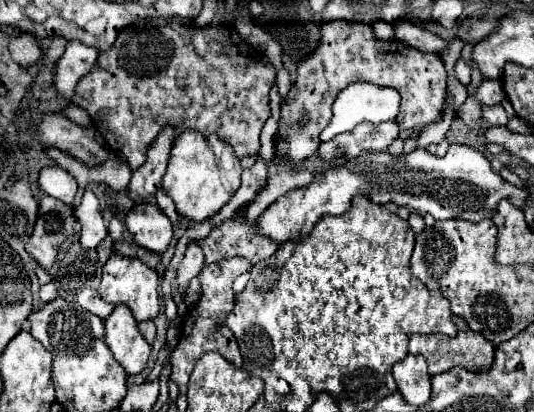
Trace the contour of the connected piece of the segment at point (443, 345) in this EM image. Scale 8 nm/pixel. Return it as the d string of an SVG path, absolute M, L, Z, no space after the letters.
M455 317L455 325L457 325L457 335L455 337L445 337L441 333L433 333L433 335L411 335L409 339L409 353L415 353L415 355L423 355L429 363L429 373L435 375L435 373L443 373L447 371L451 365L463 365L467 369L475 369L475 371L483 371L483 369L489 369L491 367L491 361L493 361L493 343L487 341L483 337L483 333L477 333L477 331L471 331L467 321L461 319L461 317Z

